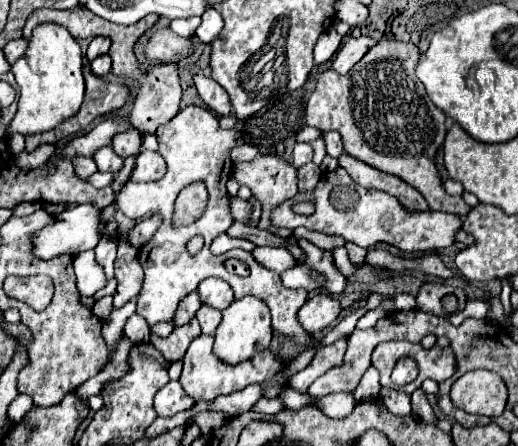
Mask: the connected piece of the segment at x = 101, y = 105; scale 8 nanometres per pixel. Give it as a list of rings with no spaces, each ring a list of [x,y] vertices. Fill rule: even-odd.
[[[84,68],[84,78],[86,78],[86,96],[84,96],[80,112],[72,116],[70,120],[66,120],[64,124],[60,124],[56,130],[26,136],[26,152],[34,152],[42,144],[54,144],[54,142],[60,142],[62,138],[68,138],[84,130],[94,118],[122,108],[130,96],[126,86],[120,86],[120,84],[112,86],[104,82],[102,78],[96,78],[90,72],[90,68]]]

